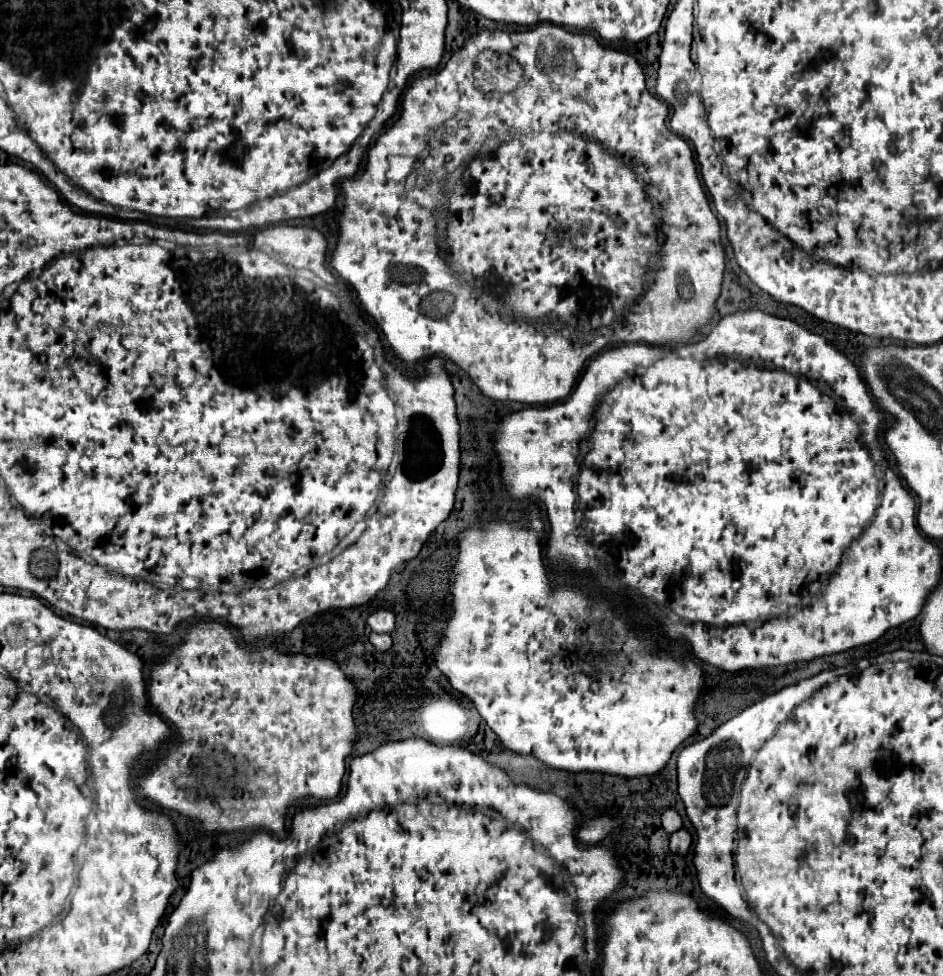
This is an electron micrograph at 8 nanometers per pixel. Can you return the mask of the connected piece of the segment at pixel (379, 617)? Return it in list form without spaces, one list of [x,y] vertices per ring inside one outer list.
[[[378,609],[368,617],[368,625],[376,633],[392,633],[394,631],[394,613],[388,609]]]

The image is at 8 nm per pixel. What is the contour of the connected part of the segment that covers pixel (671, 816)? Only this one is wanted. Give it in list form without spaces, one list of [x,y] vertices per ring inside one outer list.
[[[674,809],[664,811],[664,815],[662,815],[662,827],[664,827],[666,833],[674,833],[674,831],[682,829],[682,819],[680,819],[680,815],[678,815]]]

